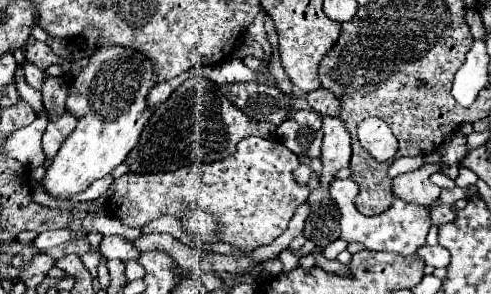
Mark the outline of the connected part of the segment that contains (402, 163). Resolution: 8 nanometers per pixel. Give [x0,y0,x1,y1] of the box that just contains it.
[389,156,425,178]

